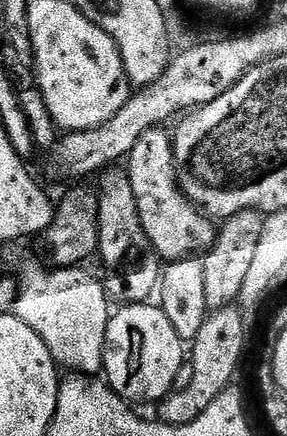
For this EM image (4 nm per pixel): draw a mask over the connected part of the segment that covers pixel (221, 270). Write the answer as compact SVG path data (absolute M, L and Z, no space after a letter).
M243 211L223 220L216 236L216 246L207 252L206 260L203 262L209 312L231 308L239 300L246 275L250 273L256 253L264 243L265 228L265 216L258 211Z

